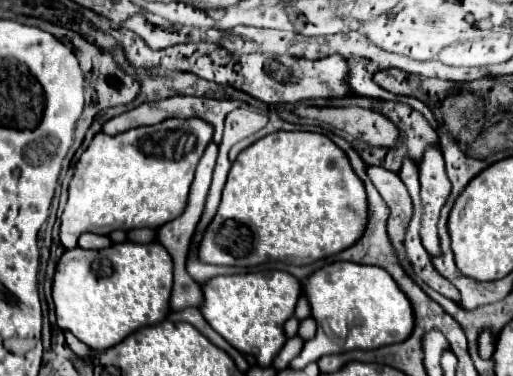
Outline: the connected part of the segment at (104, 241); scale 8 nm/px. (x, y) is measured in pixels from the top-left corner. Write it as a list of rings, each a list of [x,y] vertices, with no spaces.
[[[87,233],[79,237],[79,247],[83,249],[105,249],[111,245],[111,239],[105,235],[95,235],[95,233]]]

